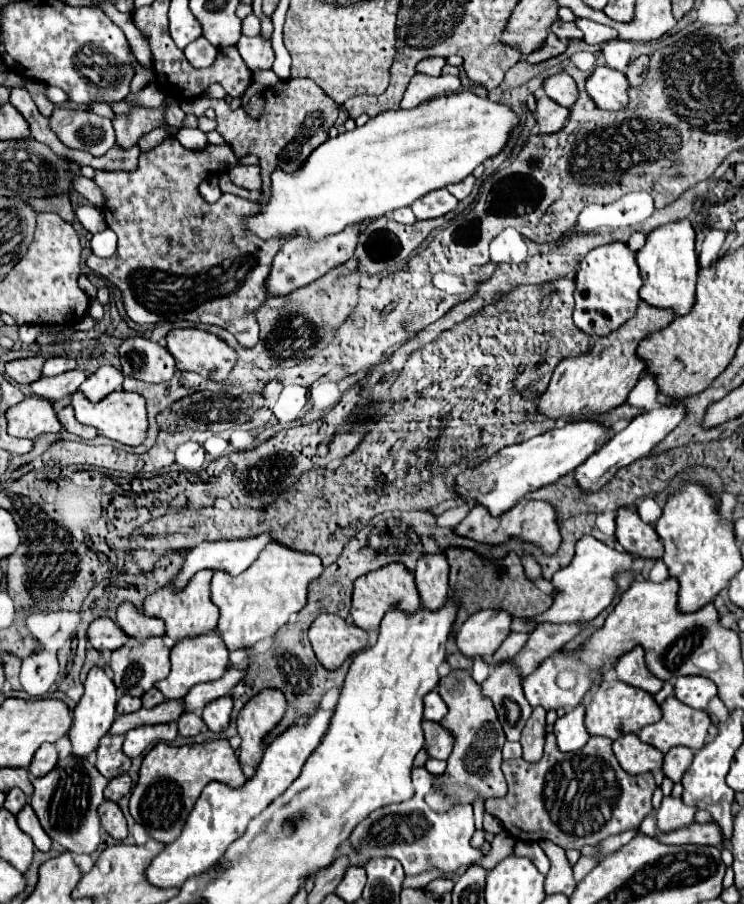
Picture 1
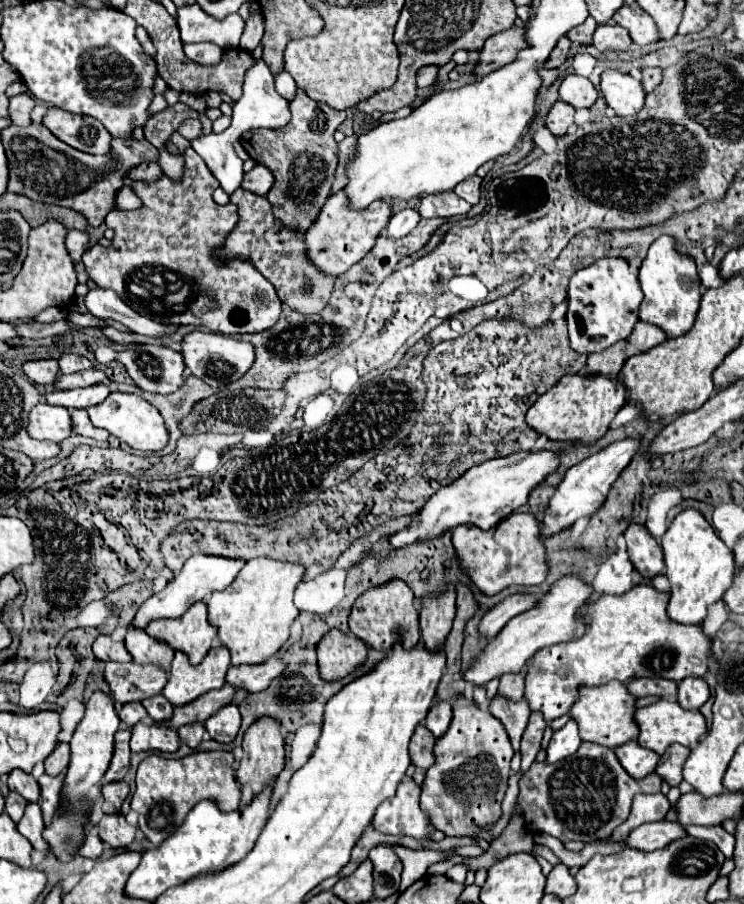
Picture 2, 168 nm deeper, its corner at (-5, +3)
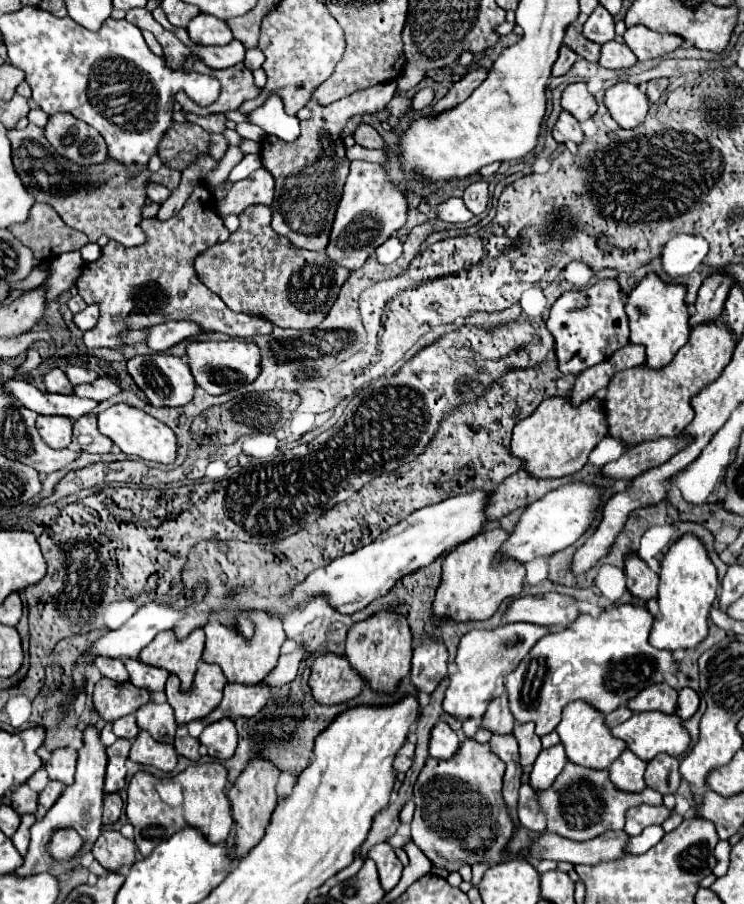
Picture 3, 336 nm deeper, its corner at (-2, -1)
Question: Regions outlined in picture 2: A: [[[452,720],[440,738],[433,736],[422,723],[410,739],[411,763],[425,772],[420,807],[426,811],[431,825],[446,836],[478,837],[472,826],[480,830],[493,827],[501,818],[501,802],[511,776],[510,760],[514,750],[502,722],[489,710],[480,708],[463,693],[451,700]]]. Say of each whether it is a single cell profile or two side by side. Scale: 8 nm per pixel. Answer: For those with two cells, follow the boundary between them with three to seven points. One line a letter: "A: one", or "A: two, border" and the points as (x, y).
A: two, border (436, 739), (433, 745), (434, 761), (426, 771)

